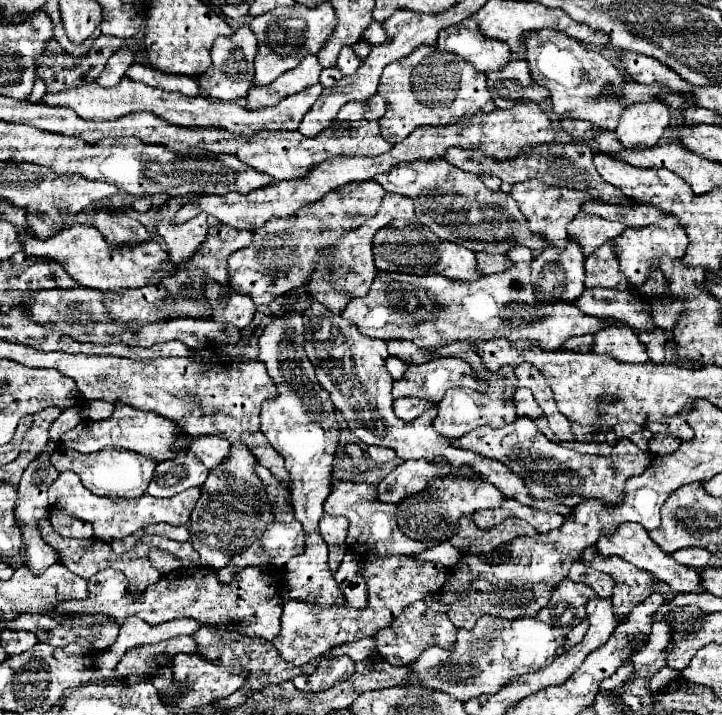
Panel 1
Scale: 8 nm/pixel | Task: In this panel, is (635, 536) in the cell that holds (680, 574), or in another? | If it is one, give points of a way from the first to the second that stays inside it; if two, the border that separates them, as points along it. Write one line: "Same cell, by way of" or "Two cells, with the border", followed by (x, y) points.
Same cell, by way of (667, 563), (650, 548)

